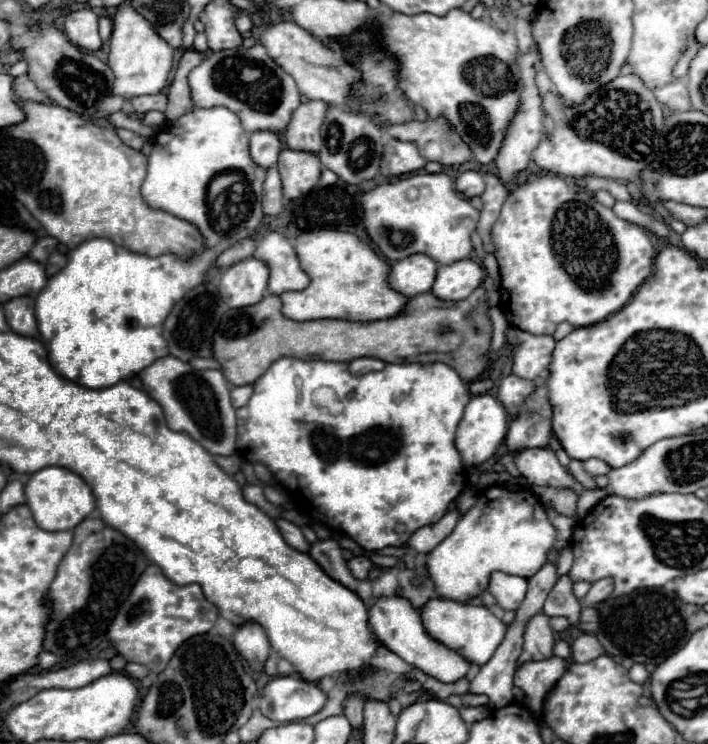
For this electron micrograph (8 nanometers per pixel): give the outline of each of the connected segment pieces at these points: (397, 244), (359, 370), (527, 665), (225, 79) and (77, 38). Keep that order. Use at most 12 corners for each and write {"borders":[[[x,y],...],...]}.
{"borders":[[[440,174],[362,194],[390,260],[470,258],[480,212]],[[356,358],[352,374],[368,374],[382,370],[386,364],[374,358]],[[556,656],[518,666],[514,684],[536,716],[566,672]],[[252,48],[208,52],[196,106],[226,106],[246,132],[280,132],[300,92]],[[92,10],[66,16],[64,32],[84,50],[102,46]]]}

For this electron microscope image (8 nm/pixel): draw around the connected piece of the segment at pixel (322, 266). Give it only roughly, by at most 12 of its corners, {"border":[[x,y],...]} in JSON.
{"border":[[304,232],[292,320],[388,320],[410,300],[350,232]]}

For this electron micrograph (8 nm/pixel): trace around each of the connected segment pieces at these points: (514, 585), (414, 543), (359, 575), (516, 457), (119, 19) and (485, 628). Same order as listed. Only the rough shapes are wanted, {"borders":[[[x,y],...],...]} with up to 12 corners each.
{"borders":[[[494,572],[488,590],[500,608],[514,610],[526,578]],[[448,510],[438,522],[418,528],[408,546],[428,554],[458,524],[460,512]],[[354,556],[348,568],[356,580],[366,580],[372,562],[366,556]],[[520,448],[512,460],[534,486],[582,490],[556,454]],[[130,2],[112,16],[114,94],[158,94],[176,50]],[[432,598],[426,632],[484,666],[506,634],[486,606]]]}

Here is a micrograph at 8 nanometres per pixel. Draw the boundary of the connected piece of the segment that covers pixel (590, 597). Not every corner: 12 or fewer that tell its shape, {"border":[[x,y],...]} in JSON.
{"border":[[612,580],[592,584],[584,602],[596,606],[612,594]]}

